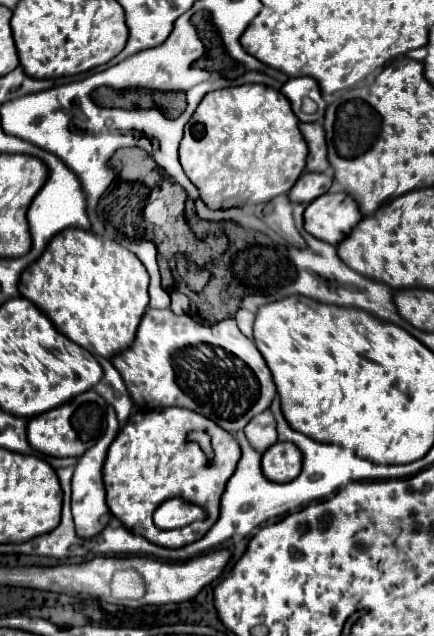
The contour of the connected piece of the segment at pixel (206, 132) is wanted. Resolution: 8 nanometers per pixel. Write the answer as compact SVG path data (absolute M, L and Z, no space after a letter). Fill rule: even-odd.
M239 85L207 93L185 125L185 137L179 147L179 159L185 175L199 189L209 209L229 209L247 203L269 201L293 187L305 169L307 143L299 131L299 119L291 111L285 95L267 85Z

